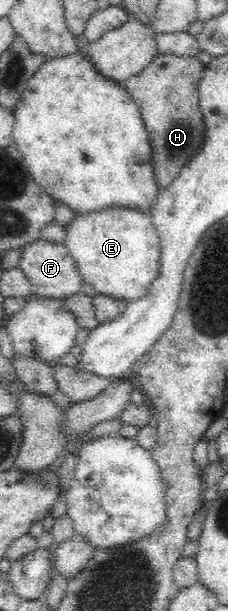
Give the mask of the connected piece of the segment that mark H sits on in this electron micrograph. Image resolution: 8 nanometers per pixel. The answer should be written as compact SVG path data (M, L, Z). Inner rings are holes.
M159 55L141 75L123 83L127 94L140 110L151 146L151 167L158 193L171 189L171 183L197 155L207 136L203 112L199 107L199 83L206 66L199 59Z

